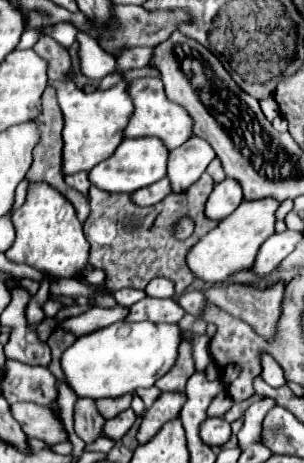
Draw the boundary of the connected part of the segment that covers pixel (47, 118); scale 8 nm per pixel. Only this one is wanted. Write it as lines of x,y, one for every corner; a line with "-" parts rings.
48,86
42,94
42,112
38,114
38,118
34,118
34,122
38,124
38,132
40,132
40,140
38,140
38,146
34,148
34,162
26,174
26,180
28,184
38,184
38,182
46,182
50,184
52,188
56,188
68,202
72,202
72,206
76,208
76,216
78,220
86,220
90,208
88,208
88,200
72,190
70,186
66,186
64,178
62,178
62,172
60,172
60,166
62,166
62,126
64,126
64,120
62,120
62,112
58,108
58,102
56,102
56,90
52,86

